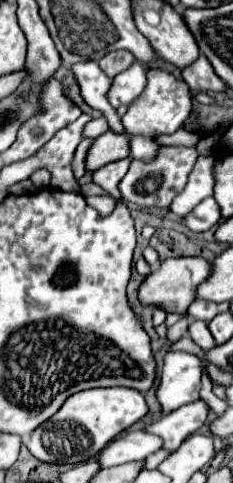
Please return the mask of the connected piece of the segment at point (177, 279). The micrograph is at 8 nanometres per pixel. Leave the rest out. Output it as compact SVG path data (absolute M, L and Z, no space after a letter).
M193 256L193 258L167 258L165 262L161 262L161 268L153 270L147 276L147 280L141 284L141 288L139 288L139 300L143 304L159 306L165 312L181 312L181 315L183 315L183 318L178 323L168 328L167 338L170 341L178 341L188 331L189 321L187 310L189 304L197 296L197 286L209 278L209 272L213 272L213 266L205 258L197 258L197 256Z

